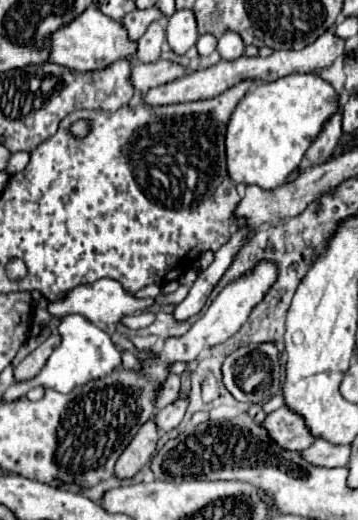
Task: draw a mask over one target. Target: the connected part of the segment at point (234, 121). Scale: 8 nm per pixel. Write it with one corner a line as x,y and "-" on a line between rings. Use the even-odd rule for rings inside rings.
293,72
273,82
255,84
237,104
227,126
225,146
227,146
227,170
231,180
235,184
257,184
263,186
263,190
273,190
275,186
281,186
287,180
287,176
299,168
301,158
305,156
311,142
319,136
325,122
339,110
341,106
335,88
329,82
325,82
319,74

